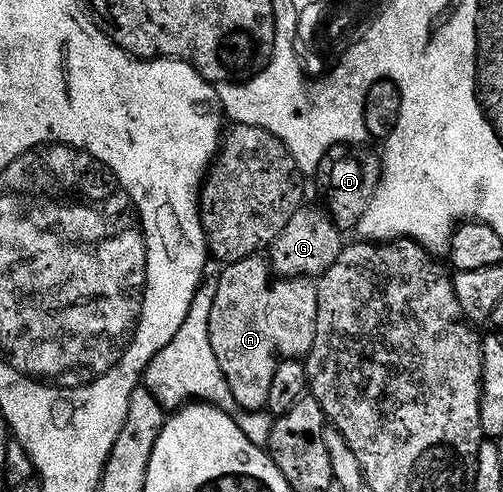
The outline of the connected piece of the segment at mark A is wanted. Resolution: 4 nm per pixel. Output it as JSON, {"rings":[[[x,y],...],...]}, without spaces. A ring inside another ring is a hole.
{"rings":[[[255,255],[239,261],[232,261],[221,266],[222,274],[216,277],[216,299],[212,299],[212,315],[208,315],[208,339],[212,343],[212,352],[216,354],[216,363],[220,363],[220,371],[224,371],[224,379],[234,396],[235,406],[242,411],[262,411],[266,409],[268,387],[272,383],[272,371],[276,371],[279,361],[283,359],[302,359],[312,347],[312,339],[316,335],[316,299],[318,287],[313,280],[304,277],[279,277],[275,275],[270,262],[265,256]]]}

